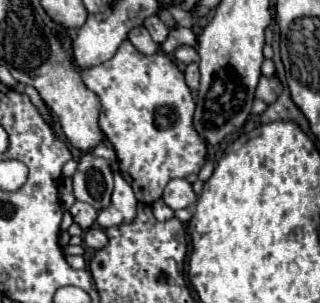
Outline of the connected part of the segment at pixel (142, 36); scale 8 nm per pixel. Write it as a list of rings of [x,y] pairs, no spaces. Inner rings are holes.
[[[135,26],[129,34],[127,34],[129,42],[141,52],[141,54],[155,54],[157,52],[157,44],[151,40],[149,32],[143,28],[143,26]]]

